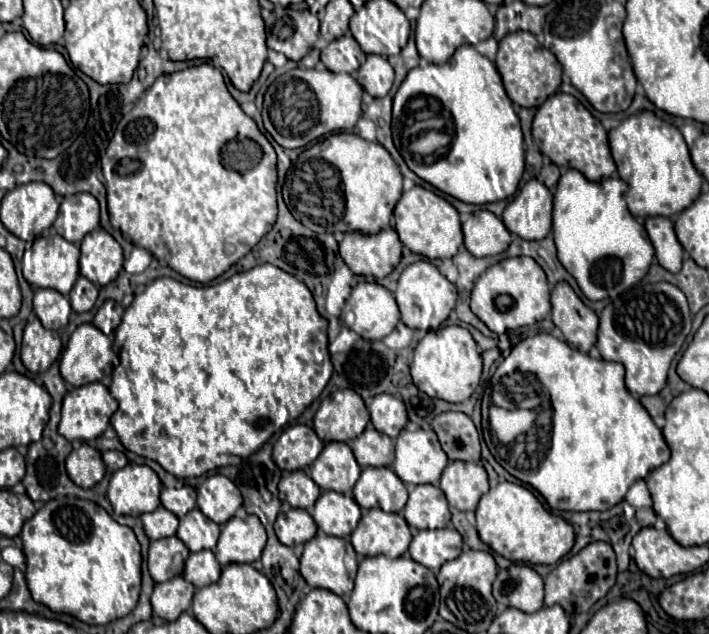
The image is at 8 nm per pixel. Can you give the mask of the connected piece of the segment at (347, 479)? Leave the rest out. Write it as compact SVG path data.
M326 443L320 457L312 463L310 477L320 489L352 495L362 469L346 443Z

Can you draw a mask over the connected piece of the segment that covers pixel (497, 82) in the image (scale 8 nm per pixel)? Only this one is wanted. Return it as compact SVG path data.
M462 45L444 65L428 63L426 67L412 69L396 91L392 114L400 113L408 101L442 101L442 109L446 109L454 121L450 145L434 159L416 159L416 155L408 151L408 143L401 143L400 130L392 126L394 144L404 149L406 165L420 179L446 195L476 205L508 199L516 193L524 173L524 137L520 119L512 109L512 101L492 61L482 57L472 45Z

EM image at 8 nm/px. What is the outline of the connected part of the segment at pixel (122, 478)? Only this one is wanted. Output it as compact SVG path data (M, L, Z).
M128 463L110 477L108 499L118 515L142 515L160 505L162 483L148 465Z

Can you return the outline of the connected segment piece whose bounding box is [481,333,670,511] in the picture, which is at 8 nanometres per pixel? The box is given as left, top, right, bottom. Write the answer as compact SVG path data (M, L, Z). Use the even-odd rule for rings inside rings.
M538 333L538 335L534 335L534 337L526 337L526 339L522 339L518 345L512 347L509 356L504 359L492 376L491 383L493 385L500 383L501 379L505 375L509 375L514 371L520 371L521 373L534 373L538 381L540 381L540 383L546 387L546 391L548 391L552 405L552 437L550 437L550 449L548 449L548 453L546 453L546 457L544 457L544 461L538 465L538 469L524 469L524 467L520 467L520 465L536 465L536 461L538 461L538 459L536 459L536 455L528 455L528 451L530 451L528 447L526 447L526 455L524 455L524 457L526 457L526 461L507 461L499 456L496 447L492 442L492 432L490 430L488 415L485 415L488 414L491 403L492 386L490 385L486 387L482 396L481 410L484 414L483 416L485 416L482 417L482 436L497 462L504 467L508 473L512 473L514 477L518 477L522 483L528 483L528 485L532 485L534 489L538 489L538 491L542 493L542 497L548 501L548 505L550 505L552 509L558 509L558 511L604 511L604 509L610 509L612 505L616 505L616 503L620 503L620 501L624 499L624 495L626 495L628 487L630 487L634 481L644 479L652 469L660 467L662 463L666 463L666 461L670 459L670 449L668 449L668 445L664 443L662 431L656 427L656 423L652 421L652 417L648 415L648 411L640 405L640 401L638 401L638 399L634 399L634 397L630 395L630 391L626 389L626 385L624 385L624 367L622 367L620 363L616 363L616 361L604 361L604 359L592 359L588 353L580 353L580 351L572 349L568 343L564 343L564 341L556 339L556 337L554 337L554 335L550 335L550 333Z

